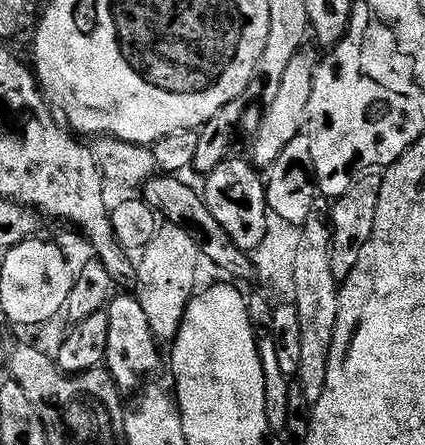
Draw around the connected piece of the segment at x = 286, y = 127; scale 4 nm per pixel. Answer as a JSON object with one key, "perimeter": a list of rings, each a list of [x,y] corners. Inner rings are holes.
{"perimeter":[[[307,46],[295,55],[293,62],[289,62],[285,75],[281,77],[281,90],[277,90],[277,98],[273,98],[273,102],[266,105],[264,112],[267,113],[255,132],[255,145],[252,146],[249,156],[256,169],[270,169],[274,161],[281,157],[285,146],[304,131],[309,110],[309,94],[313,94],[313,74],[320,59],[320,53],[314,47]]]}

